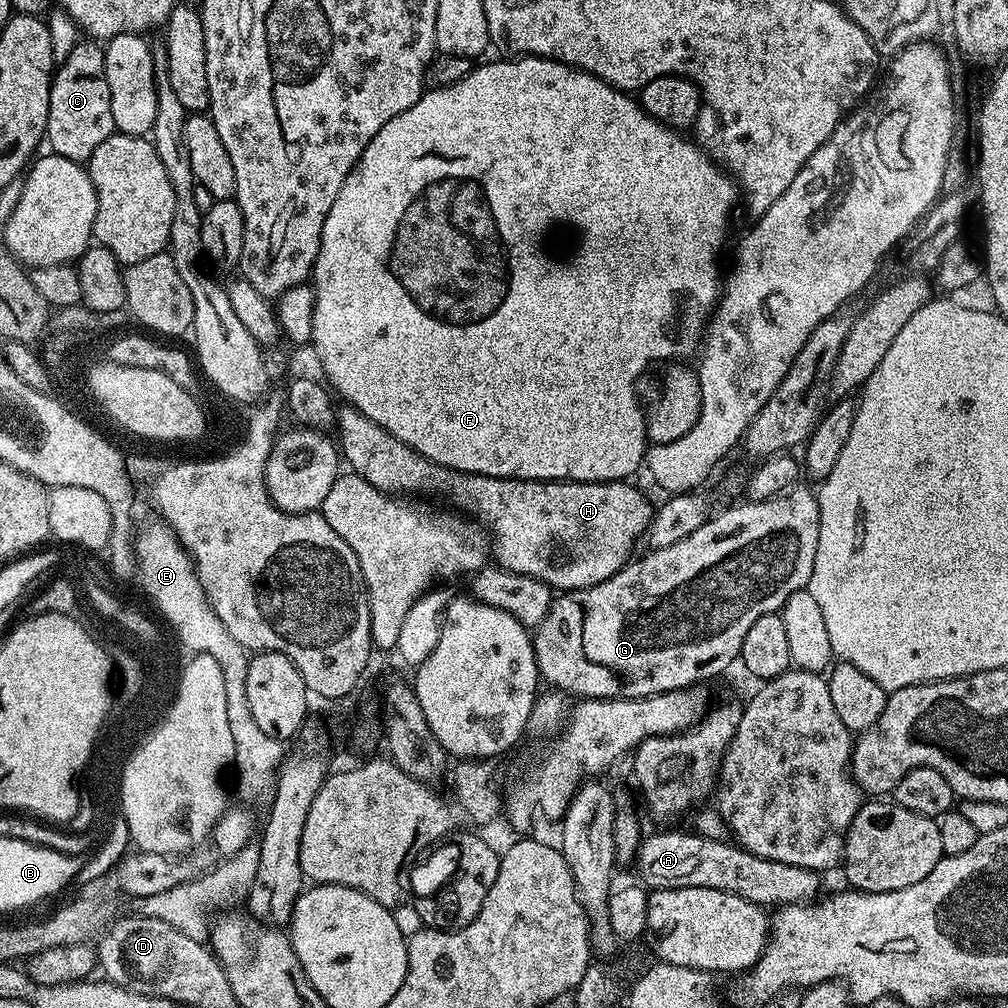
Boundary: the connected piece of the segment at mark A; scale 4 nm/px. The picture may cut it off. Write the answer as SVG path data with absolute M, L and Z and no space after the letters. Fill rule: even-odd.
M695 830L645 835L636 852L635 866L640 871L639 879L652 890L713 888L733 892L761 906L783 906L811 901L815 897L812 895L819 890L822 879L821 873L813 872L811 868L767 860L728 840L706 838Z

